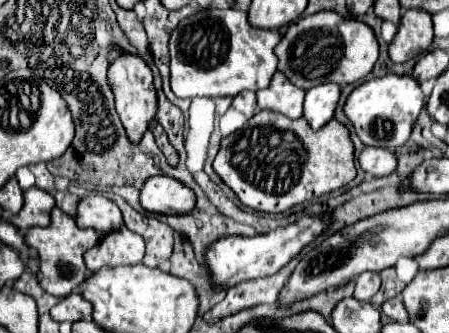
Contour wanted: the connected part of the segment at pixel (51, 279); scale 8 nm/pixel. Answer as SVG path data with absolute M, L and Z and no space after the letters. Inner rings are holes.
M59 208L51 210L51 224L47 228L29 228L25 232L27 246L35 248L39 254L39 286L57 298L65 298L85 280L87 268L83 262L83 254L99 242L99 234L95 230L81 230L75 224L75 218L59 212Z

